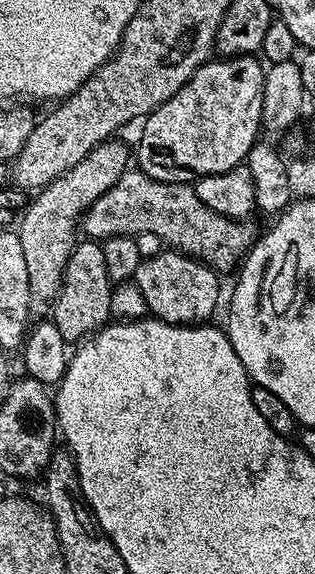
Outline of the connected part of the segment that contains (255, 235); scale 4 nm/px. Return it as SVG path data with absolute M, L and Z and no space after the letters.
M131 167L120 175L116 184L108 187L108 191L104 191L94 203L86 206L86 212L83 213L80 222L80 229L81 232L86 232L83 234L90 239L105 239L116 235L137 238L138 233L147 233L150 237L159 237L166 244L163 246L185 253L187 257L194 257L203 265L210 266L215 273L225 275L229 269L234 271L239 268L240 262L254 246L254 242L258 240L260 233L259 230L254 230L252 222L253 220L250 219L216 215L216 211L212 211L212 207L204 207L204 203L200 203L193 184L164 183L148 176L137 167Z

